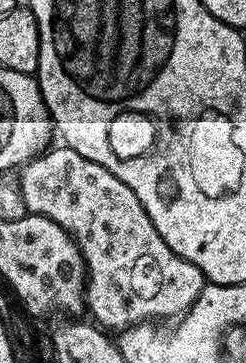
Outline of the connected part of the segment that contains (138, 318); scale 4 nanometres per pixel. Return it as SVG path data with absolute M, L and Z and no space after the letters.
M63 145L56 146L28 160L22 169L24 175L19 176L20 188L29 213L50 217L50 221L62 225L62 229L66 229L66 233L78 245L88 265L87 314L92 314L91 318L101 328L112 333L136 327L139 323L172 321L187 315L198 301L206 282L202 269L178 257L178 253L174 253L174 249L162 241L154 229L154 221L150 221L150 213L142 209L142 201L134 197L130 185L122 185L122 181L118 181L110 169L102 169L102 165L82 157L82 153Z

